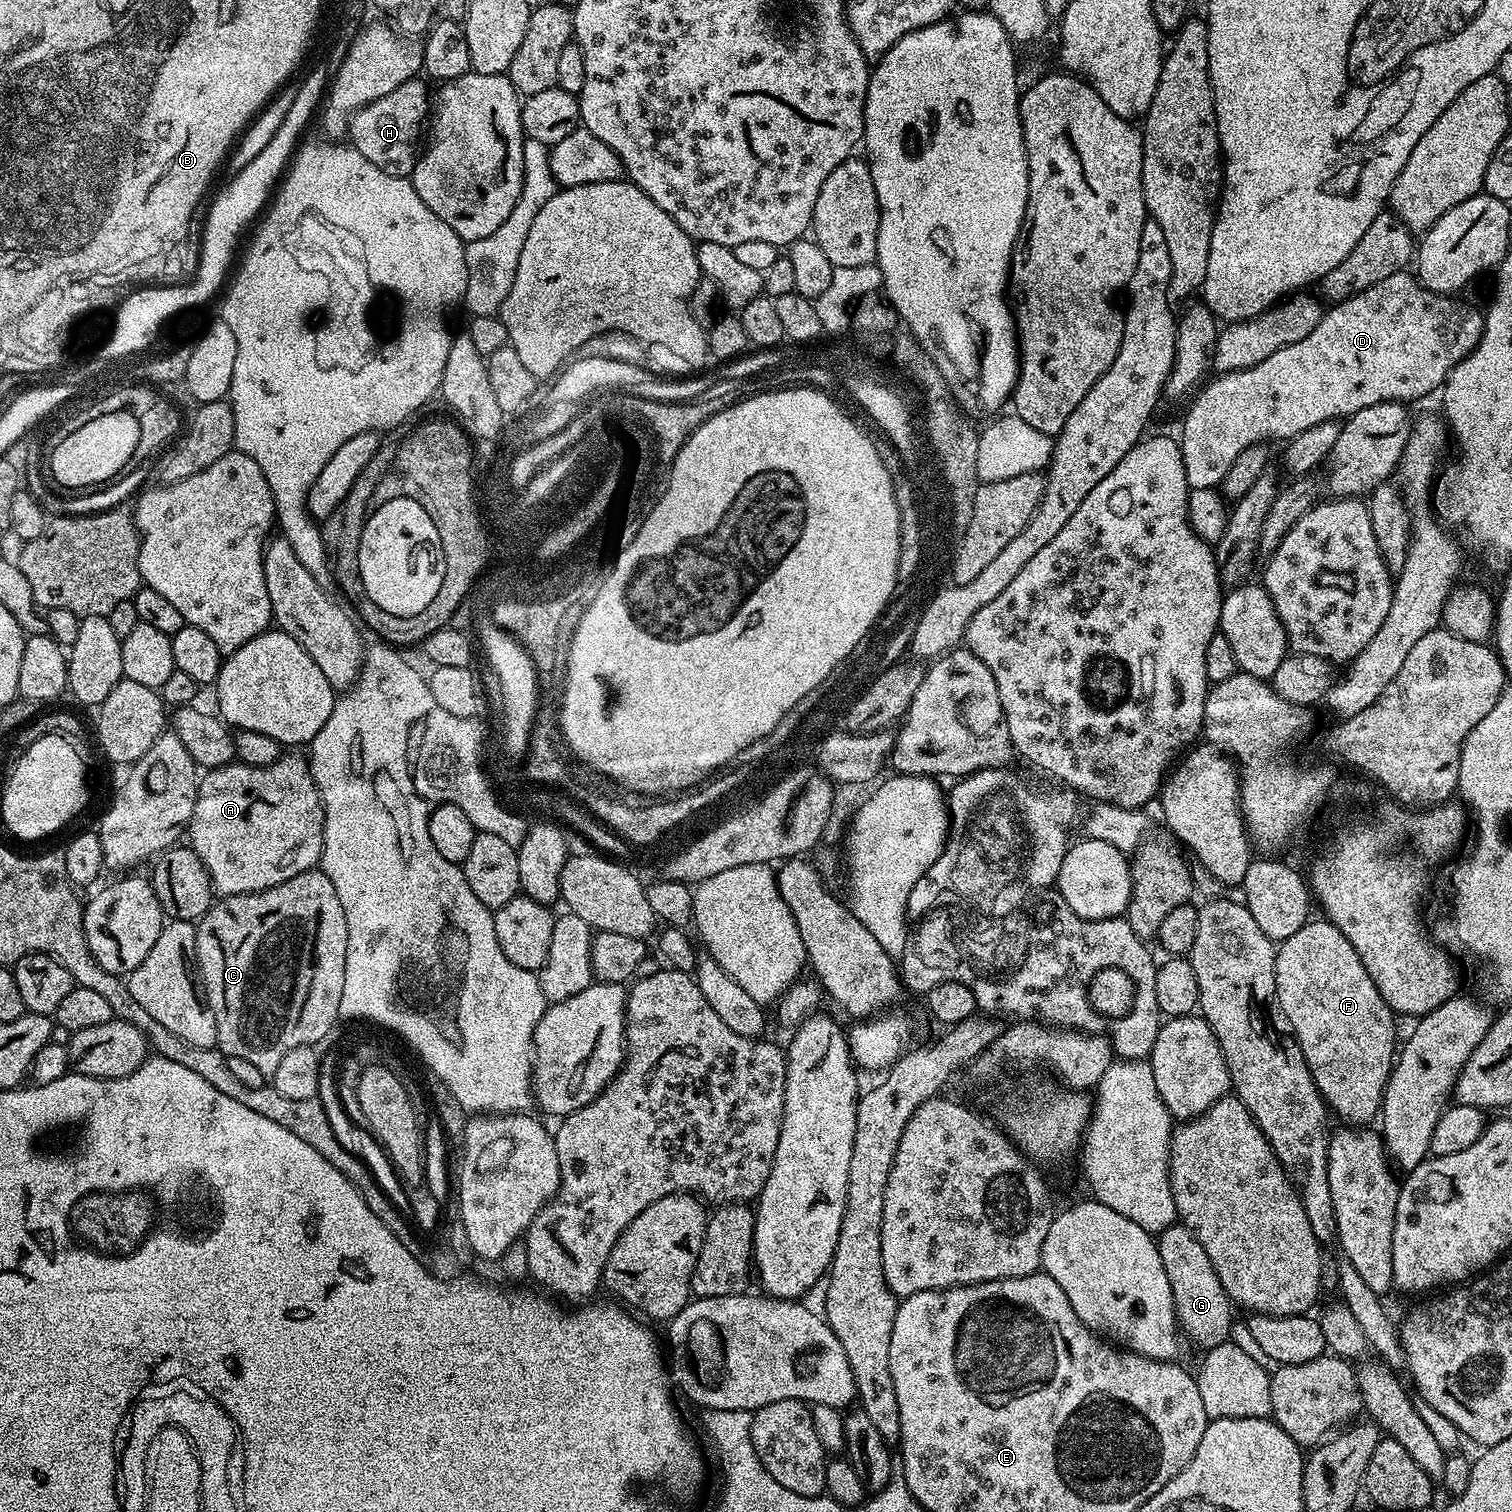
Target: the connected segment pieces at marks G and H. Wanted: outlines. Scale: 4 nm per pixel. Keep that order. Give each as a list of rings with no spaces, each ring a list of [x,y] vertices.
[[[1175,1222],[1158,1235],[1156,1253],[1160,1256],[1160,1271],[1170,1282],[1172,1305],[1181,1333],[1187,1339],[1189,1336],[1200,1350],[1225,1343],[1231,1337],[1228,1335],[1232,1332],[1234,1305],[1228,1299],[1226,1290],[1206,1255],[1206,1250],[1202,1250],[1202,1244],[1194,1238],[1187,1226]]]
[[[420,78],[407,80],[402,82],[402,86],[398,86],[398,90],[390,90],[390,94],[362,106],[352,115],[352,119],[348,121],[350,143],[367,160],[374,162],[378,170],[395,176],[411,177],[422,148],[420,127],[423,124],[425,127],[429,116],[430,92],[428,96],[427,86]]]

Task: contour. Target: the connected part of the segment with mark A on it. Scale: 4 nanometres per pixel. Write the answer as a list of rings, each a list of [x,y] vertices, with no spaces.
[[[284,754],[270,766],[251,768],[249,764],[233,762],[220,768],[207,769],[196,790],[194,814],[188,823],[186,836],[187,839],[192,839],[189,840],[190,846],[196,851],[198,858],[202,858],[202,866],[206,866],[206,870],[210,874],[212,887],[221,897],[237,896],[243,892],[261,892],[270,886],[278,886],[298,874],[313,871],[319,865],[320,856],[324,853],[324,804],[320,800],[320,792],[316,789],[316,783],[312,777],[311,763],[305,757],[303,760],[300,756]]]

